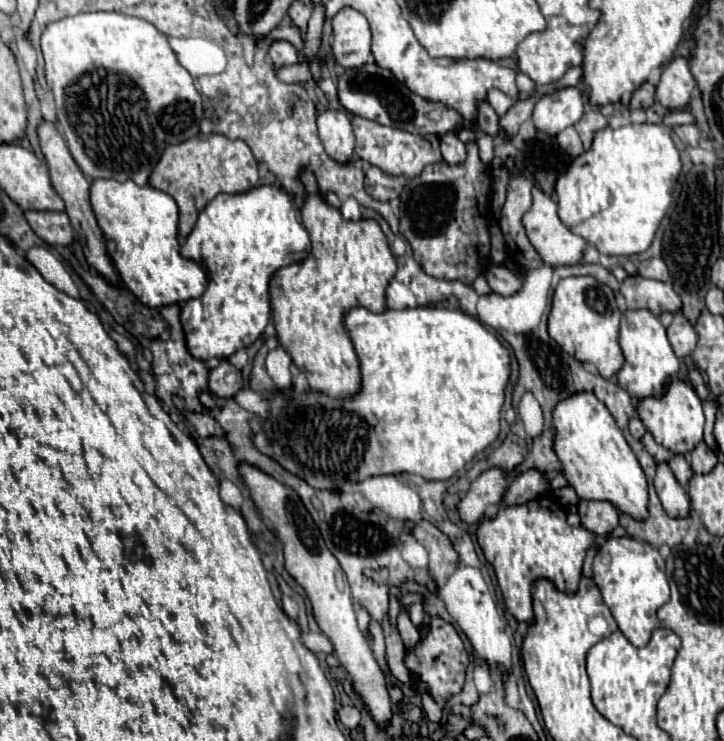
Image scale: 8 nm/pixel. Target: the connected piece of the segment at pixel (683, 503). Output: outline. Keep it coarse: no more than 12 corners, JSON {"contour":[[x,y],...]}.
{"contour":[[657,463],[655,491],[671,517],[691,511],[667,463]]}

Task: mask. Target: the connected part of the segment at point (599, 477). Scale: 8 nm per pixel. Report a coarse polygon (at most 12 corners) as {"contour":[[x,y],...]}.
{"contour":[[553,409],[555,453],[581,499],[647,517],[647,479],[609,409]]}

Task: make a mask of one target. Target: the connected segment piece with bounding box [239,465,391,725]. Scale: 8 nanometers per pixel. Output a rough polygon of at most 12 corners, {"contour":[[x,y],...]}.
{"contour":[[243,465],[285,569],[309,595],[371,717],[385,725],[383,671],[357,627],[339,561],[291,487]]}

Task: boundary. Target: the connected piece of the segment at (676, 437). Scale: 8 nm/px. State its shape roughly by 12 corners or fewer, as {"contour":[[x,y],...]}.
{"contour":[[669,383],[637,413],[655,441],[687,453],[703,439],[705,415],[693,387]]}

